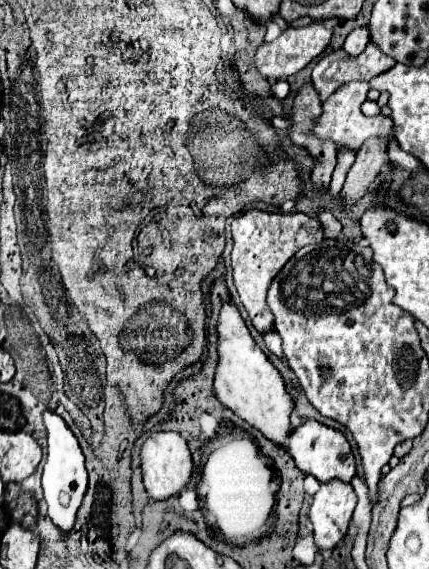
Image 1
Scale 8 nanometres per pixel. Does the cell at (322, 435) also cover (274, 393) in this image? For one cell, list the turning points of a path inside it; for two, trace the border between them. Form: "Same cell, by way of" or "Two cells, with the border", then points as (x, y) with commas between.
Two cells, with the border (286, 448), (289, 433), (294, 429), (295, 423)

